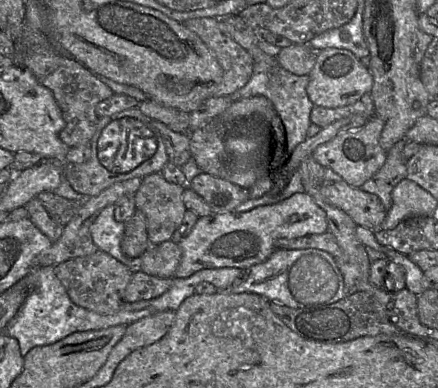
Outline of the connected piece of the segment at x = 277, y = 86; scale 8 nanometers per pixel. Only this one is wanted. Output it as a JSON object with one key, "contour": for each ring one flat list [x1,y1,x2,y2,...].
{"contour":[[254,62,253,74,250,80,242,88,230,95,233,101,253,96,266,97,272,102,282,121,285,130,284,147,281,149,274,148,273,146,271,172,277,170,274,172,274,185,271,191,265,195,276,195,286,186,288,177,284,176,284,174,279,174,278,168,286,162,295,147,308,138,308,129,312,124,310,114,315,106,307,94,306,89,308,83,309,75,292,74,283,67,279,67,276,71,265,73,262,72,259,65]]}

